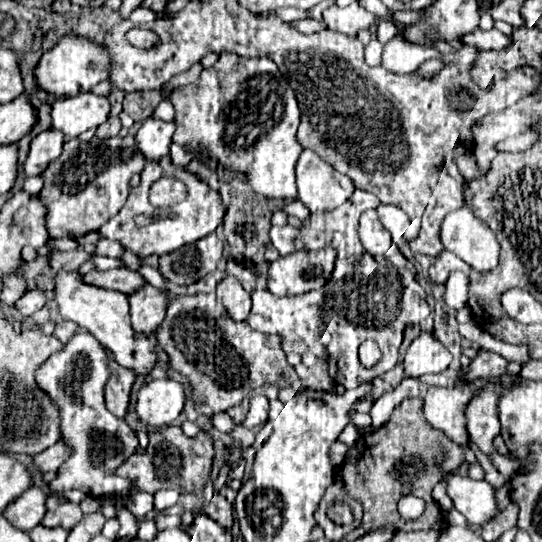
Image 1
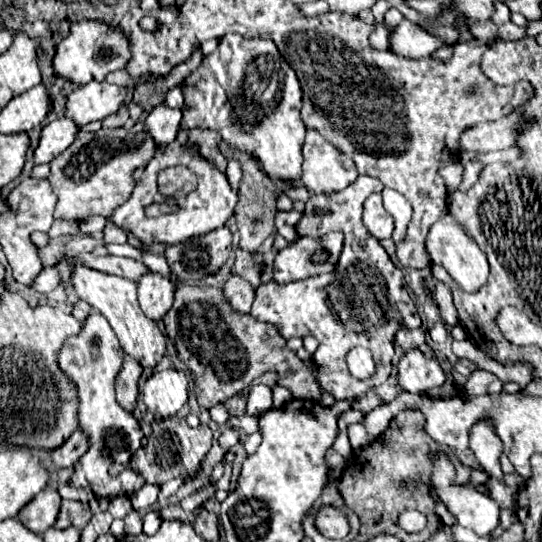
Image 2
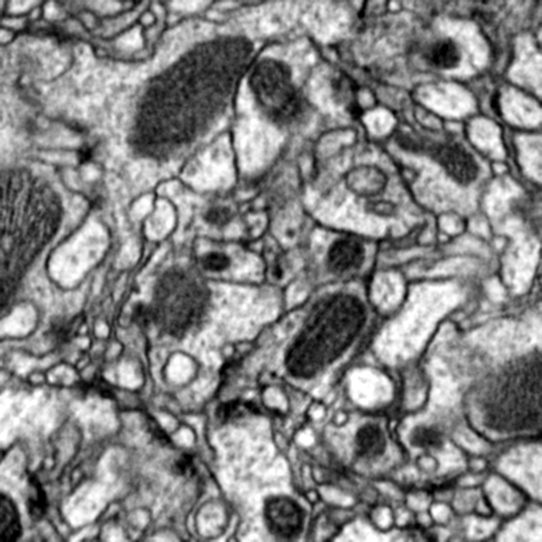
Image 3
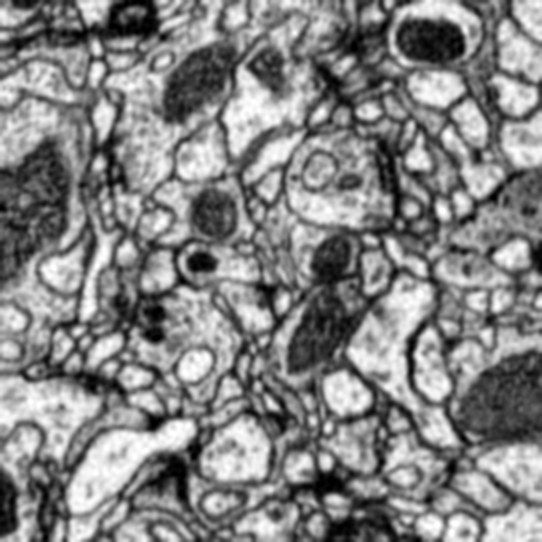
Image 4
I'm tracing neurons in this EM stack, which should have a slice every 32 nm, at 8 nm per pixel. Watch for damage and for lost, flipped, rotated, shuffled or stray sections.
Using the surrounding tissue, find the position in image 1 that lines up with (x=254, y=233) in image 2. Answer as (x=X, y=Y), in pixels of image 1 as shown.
(x=247, y=243)

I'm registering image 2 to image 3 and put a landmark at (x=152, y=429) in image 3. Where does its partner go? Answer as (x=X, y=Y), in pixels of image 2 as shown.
(x=393, y=430)

